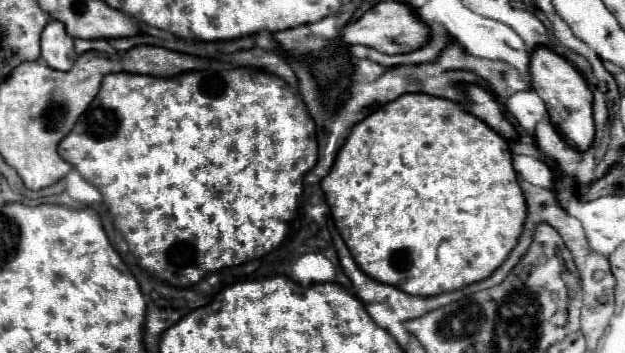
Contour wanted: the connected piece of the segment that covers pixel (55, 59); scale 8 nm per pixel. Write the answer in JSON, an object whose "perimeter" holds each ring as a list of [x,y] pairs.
{"perimeter":[[[51,20],[41,32],[41,58],[55,70],[71,70],[77,58],[73,38],[57,20]]]}

